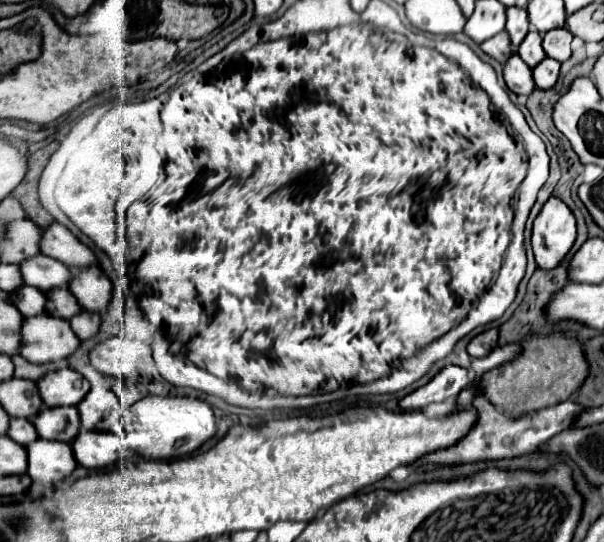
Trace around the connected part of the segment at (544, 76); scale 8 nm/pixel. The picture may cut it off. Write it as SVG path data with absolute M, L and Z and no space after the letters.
M543 59L535 69L533 69L533 79L535 79L535 85L539 89L551 89L555 83L557 83L557 77L559 77L559 67L561 63L555 61L555 59Z

